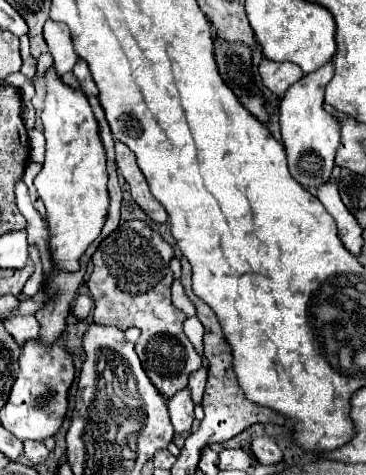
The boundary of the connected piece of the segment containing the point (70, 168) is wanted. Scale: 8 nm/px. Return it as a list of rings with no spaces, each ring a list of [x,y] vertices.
[[[50,67],[44,75],[46,95],[42,125],[46,137],[46,161],[36,175],[34,185],[46,205],[48,231],[52,235],[50,249],[58,267],[64,271],[78,271],[80,257],[88,245],[100,235],[108,209],[108,175],[106,151],[98,133],[98,121],[92,113],[88,97],[74,87],[64,85],[62,77]]]

